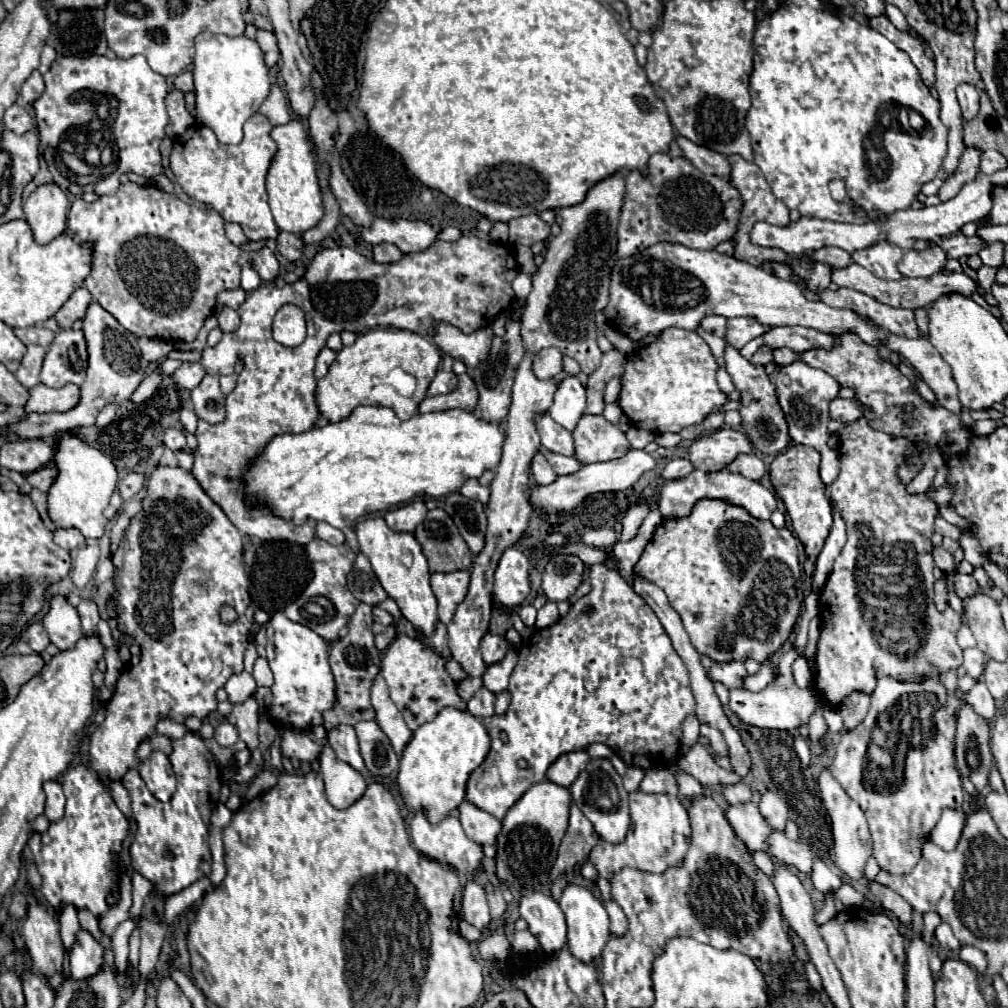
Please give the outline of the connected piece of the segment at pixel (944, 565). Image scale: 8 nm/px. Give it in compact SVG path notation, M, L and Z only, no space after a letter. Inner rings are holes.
M935 547L933 549L933 559L935 559L935 565L941 569L941 571L953 571L955 569L955 561L953 561L953 555L949 551L945 551L943 547Z

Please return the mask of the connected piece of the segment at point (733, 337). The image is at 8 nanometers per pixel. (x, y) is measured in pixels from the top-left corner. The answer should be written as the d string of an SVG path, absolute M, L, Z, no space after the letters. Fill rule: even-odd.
M733 317L733 319L727 319L725 341L729 345L733 345L735 349L741 349L745 343L749 343L751 339L755 339L767 331L769 331L769 327L761 325L753 317Z

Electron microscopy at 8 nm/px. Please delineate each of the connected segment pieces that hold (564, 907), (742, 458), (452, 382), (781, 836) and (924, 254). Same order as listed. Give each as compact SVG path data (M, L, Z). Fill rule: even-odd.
M579 885L565 887L559 903L561 903L561 911L565 913L565 921L567 921L567 947L569 947L571 955L575 955L583 963L597 961L609 935L611 935L609 917L607 917L605 907L601 905L601 901L591 891L583 889Z
M747 453L747 455L737 455L733 459L733 463L729 465L729 471L731 473L739 473L747 479L753 479L753 481L759 481L765 473L765 465L761 461L761 457L757 457L755 453Z
M439 369L435 379L429 383L427 395L439 395L439 393L449 393L451 389L457 387L457 377L453 371L443 371Z
M777 831L767 837L767 843L769 843L769 855L773 859L789 867L795 867L801 873L811 873L811 863L815 859L815 853L807 843L791 841L785 837L785 833Z
M929 245L923 251L909 249L903 255L903 261L899 263L899 271L905 277L929 277L937 271L943 271L947 263L947 253L939 245Z

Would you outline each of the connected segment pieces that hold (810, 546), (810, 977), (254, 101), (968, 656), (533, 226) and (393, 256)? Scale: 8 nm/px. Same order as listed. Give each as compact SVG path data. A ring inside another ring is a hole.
M807 445L787 447L787 451L779 453L771 463L771 485L787 507L793 533L801 539L809 559L815 559L821 553L833 525L831 503L823 493L823 481L819 477L819 453L815 449L809 449Z
M807 963L807 967L805 967L805 973L807 973L807 981L809 981L811 989L813 989L815 993L821 993L821 991L823 991L823 985L821 985L821 975L817 973L815 965Z
M209 31L195 37L193 57L195 79L195 119L211 127L219 143L239 143L243 139L243 123L257 113L269 95L271 79L263 63L263 53L257 41L247 37L211 35Z
M965 649L963 651L963 667L969 677L979 679L983 675L983 667L987 663L987 657L979 649Z
M525 215L509 221L509 241L513 245L533 245L537 241L545 241L549 233L551 225L539 215Z
M379 243L373 247L373 261L377 263L393 263L401 259L401 251L391 243Z

